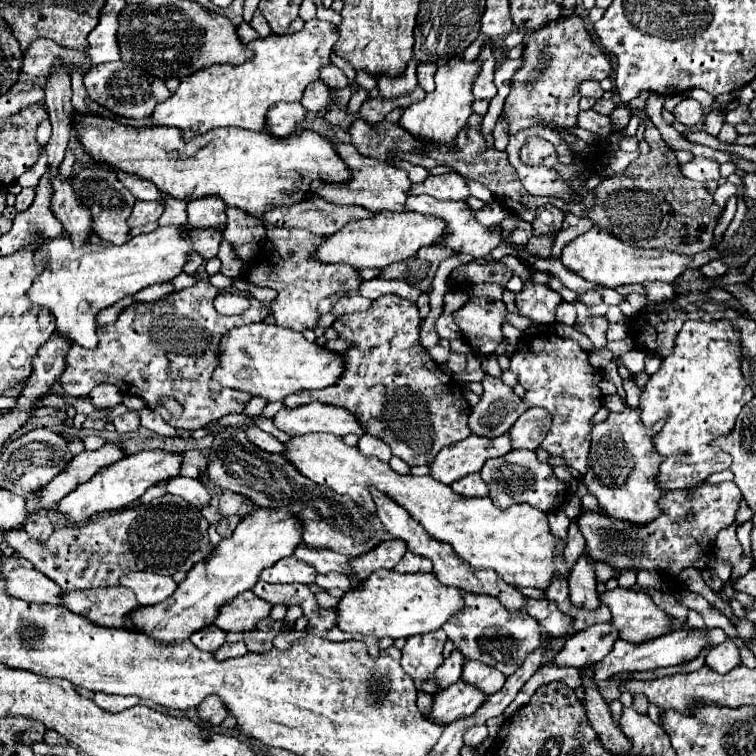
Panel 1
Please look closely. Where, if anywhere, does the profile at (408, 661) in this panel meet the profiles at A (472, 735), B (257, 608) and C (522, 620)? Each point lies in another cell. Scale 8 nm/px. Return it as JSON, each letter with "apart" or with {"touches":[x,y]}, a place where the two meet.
{"A":"apart","B":"apart","C":{"touches":[444,632]}}

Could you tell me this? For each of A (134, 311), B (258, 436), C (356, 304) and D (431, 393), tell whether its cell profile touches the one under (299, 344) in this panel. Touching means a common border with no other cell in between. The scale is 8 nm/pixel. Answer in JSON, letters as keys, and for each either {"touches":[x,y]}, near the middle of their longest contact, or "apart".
{"A":{"touches":[217,359]},"B":"apart","C":"apart","D":{"touches":[320,388]}}

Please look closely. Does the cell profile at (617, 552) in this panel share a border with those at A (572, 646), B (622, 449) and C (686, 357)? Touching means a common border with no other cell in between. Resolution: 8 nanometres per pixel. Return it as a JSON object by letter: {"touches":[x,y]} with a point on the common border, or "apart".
{"A":"apart","B":{"touches":[634,521]},"C":{"touches":[684,485]}}

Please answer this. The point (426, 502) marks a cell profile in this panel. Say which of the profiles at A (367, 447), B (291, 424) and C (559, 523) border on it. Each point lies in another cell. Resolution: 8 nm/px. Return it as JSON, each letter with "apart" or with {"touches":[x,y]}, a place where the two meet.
{"A":{"touches":[370,456]},"B":{"touches":[318,433]},"C":{"touches":[553,533]}}

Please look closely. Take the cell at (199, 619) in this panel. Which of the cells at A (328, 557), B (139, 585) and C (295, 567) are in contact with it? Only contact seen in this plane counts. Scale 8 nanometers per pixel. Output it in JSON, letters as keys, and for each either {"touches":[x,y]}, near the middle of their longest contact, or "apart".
{"A":{"touches":[295,548]},"B":{"touches":[162,601]},"C":{"touches":[274,564]}}

